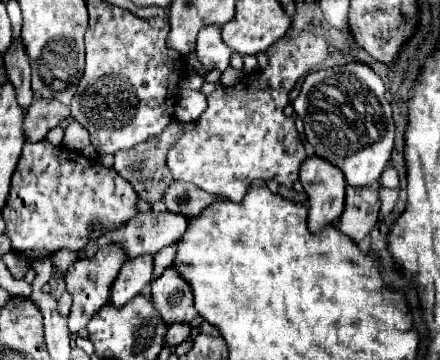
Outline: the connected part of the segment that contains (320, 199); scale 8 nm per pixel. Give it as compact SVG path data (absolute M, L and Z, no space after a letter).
M312 155L300 165L300 181L308 195L308 227L316 233L326 223L334 223L344 209L344 173Z

